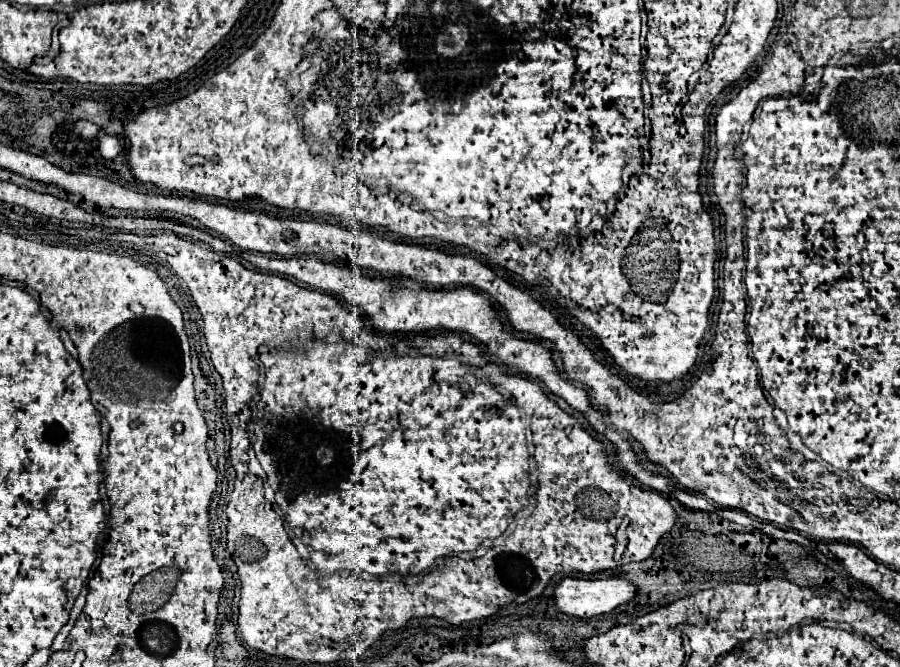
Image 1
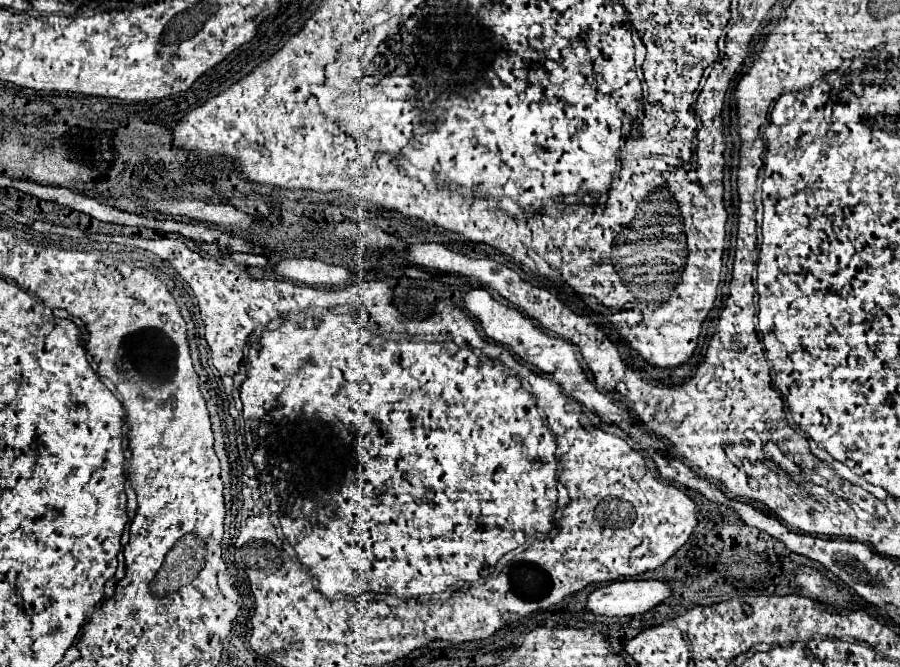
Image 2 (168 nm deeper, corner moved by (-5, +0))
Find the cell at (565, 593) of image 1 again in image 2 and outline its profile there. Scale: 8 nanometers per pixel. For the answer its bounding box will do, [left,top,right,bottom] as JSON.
[585,579,671,617]

